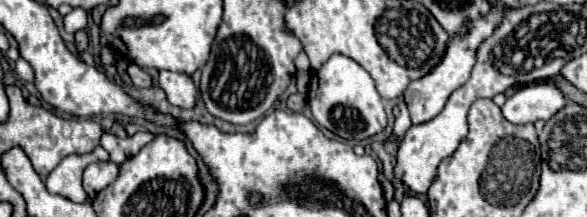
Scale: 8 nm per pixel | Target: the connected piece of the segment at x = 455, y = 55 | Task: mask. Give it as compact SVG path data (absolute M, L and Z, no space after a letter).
M488 16L484 20L476 20L476 22L468 22L470 32L464 36L454 36L452 44L448 44L448 52L444 54L444 60L428 74L424 76L424 80L414 80L412 84L408 84L406 92L404 92L404 102L408 106L412 124L424 124L428 120L432 120L434 116L438 116L448 100L448 96L468 80L470 72L472 72L472 64L476 62L476 44L480 44L480 40L484 40L484 36L490 36L492 30L488 30Z

